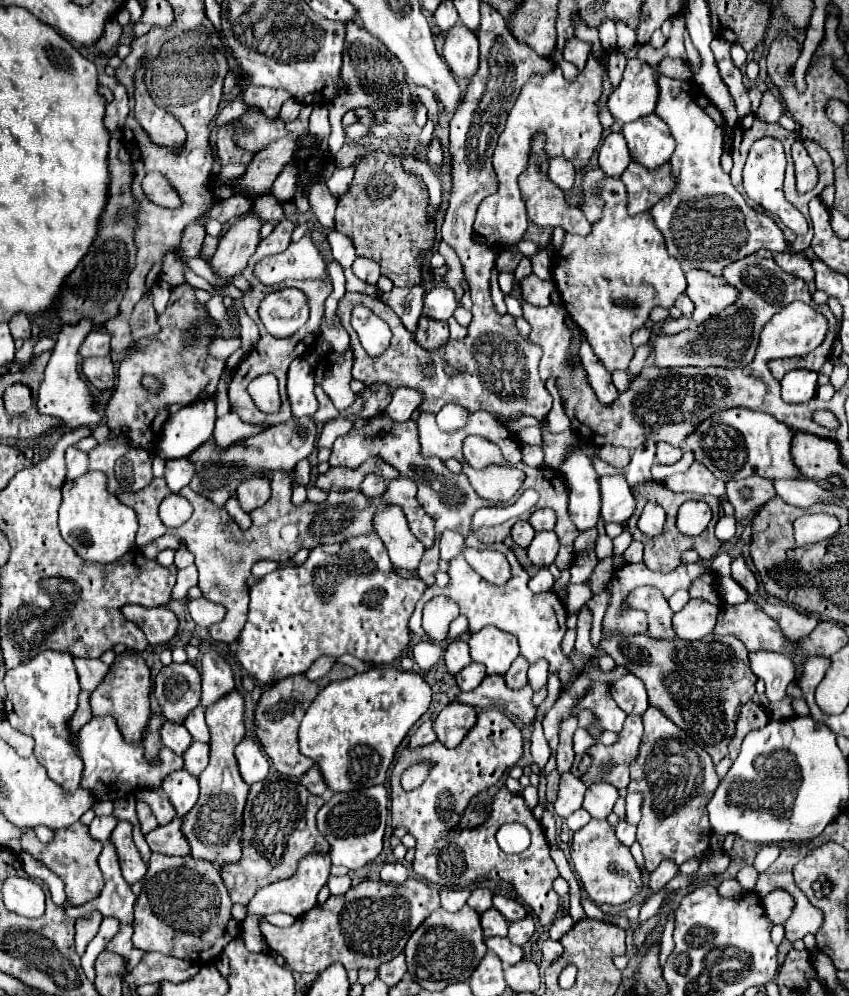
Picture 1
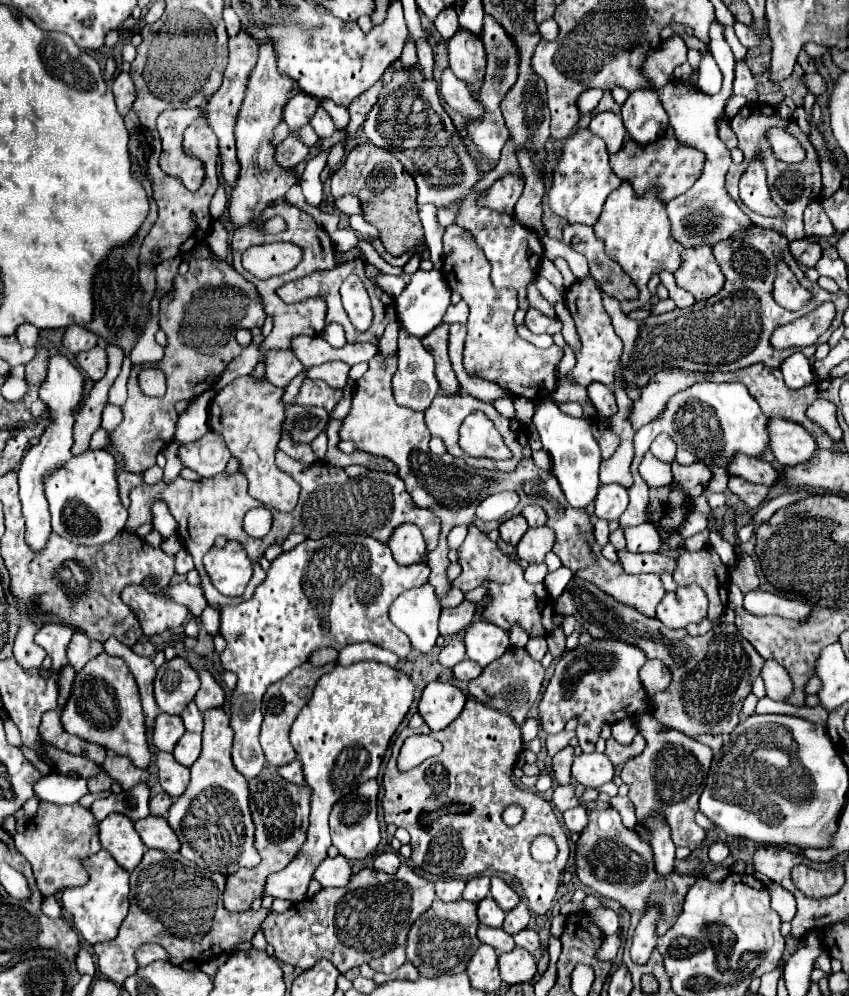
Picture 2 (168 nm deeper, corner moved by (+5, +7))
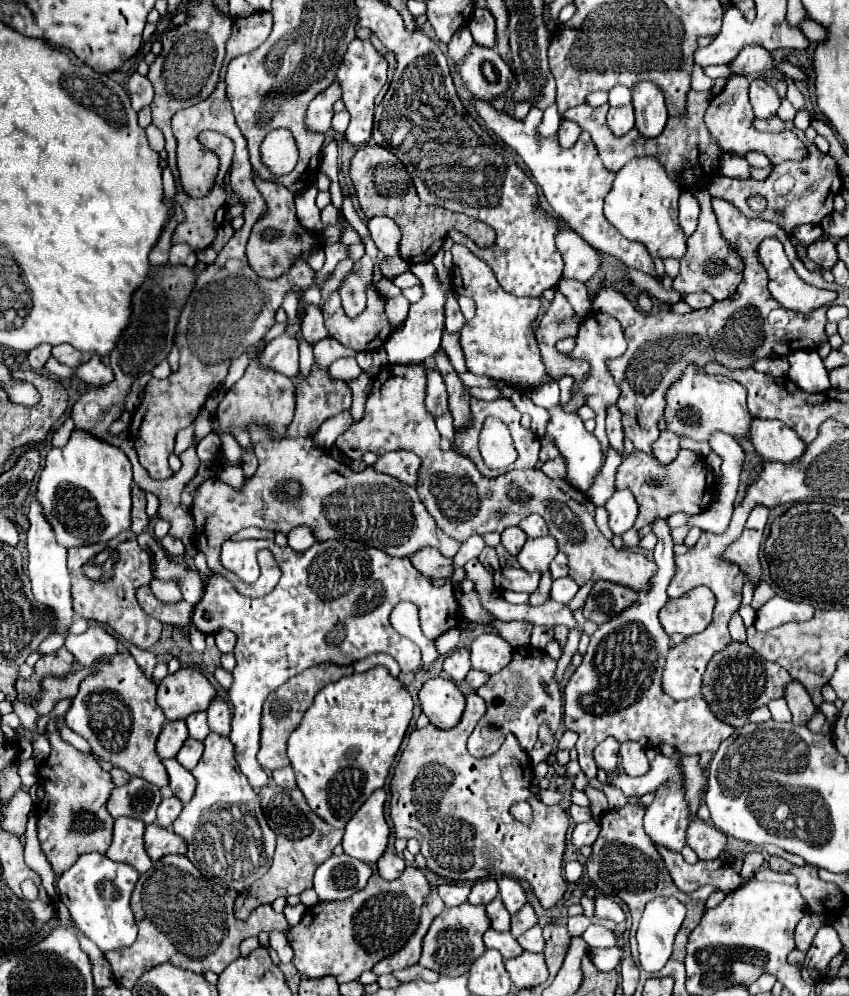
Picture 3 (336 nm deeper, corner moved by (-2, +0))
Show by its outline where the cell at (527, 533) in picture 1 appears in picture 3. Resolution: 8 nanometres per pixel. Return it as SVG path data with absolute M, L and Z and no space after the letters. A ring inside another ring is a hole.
M507 527L501 533L501 543L511 555L517 555L525 541L527 541L527 535L525 535L525 531L521 527Z

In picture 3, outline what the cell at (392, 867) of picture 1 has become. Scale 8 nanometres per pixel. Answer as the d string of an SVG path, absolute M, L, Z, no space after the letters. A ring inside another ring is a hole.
M385 853L385 855L379 859L379 863L377 863L379 875L381 875L383 879L387 879L387 881L399 879L401 873L403 873L403 869L405 869L405 861L403 861L403 857L399 857L399 855L395 855L395 853Z

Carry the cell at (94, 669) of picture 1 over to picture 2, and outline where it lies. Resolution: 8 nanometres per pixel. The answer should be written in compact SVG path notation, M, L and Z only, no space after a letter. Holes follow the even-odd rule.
M74 632L70 644L68 644L68 662L70 666L74 666L76 672L80 672L80 668L84 668L84 664L88 660L92 660L94 656L98 656L104 650L102 642L92 640L88 636L84 636L82 632Z

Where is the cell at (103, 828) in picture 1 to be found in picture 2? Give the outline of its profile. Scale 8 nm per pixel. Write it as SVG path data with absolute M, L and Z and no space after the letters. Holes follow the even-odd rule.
M140 782L132 790L122 790L120 794L110 794L108 798L98 798L92 804L92 812L98 822L102 822L108 814L120 812L126 814L130 820L146 818L148 812L148 800L150 800L150 788Z

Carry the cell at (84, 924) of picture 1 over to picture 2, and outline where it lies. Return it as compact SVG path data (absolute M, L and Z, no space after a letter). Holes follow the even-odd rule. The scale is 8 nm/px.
M82 948L82 950L78 952L78 956L76 956L76 966L78 966L78 972L80 972L80 974L90 974L90 976L94 976L94 972L96 972L92 954L90 954L88 950L84 950L84 948Z

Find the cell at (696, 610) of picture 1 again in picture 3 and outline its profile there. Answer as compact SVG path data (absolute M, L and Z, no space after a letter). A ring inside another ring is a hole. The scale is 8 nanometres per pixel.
M695 587L677 599L669 599L659 619L667 635L695 635L703 631L713 617L715 597L707 587Z

